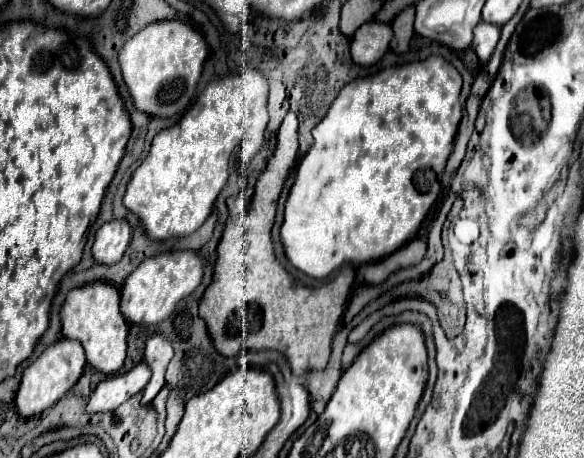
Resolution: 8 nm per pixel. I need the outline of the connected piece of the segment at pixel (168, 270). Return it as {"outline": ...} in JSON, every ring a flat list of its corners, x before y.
{"outline":[[172,251,172,253,162,253,156,257,144,259,124,281,124,287,120,291,120,311,132,323,156,325,156,323,164,321,176,309,180,299,190,295,200,285,200,281,202,281,202,259,194,251]]}

